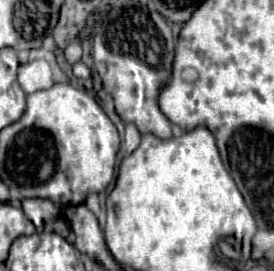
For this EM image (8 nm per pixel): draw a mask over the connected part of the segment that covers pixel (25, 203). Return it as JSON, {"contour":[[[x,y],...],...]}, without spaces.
{"contour":[[[23,198],[21,208],[25,216],[37,226],[37,230],[45,230],[45,226],[51,226],[51,222],[59,216],[59,208],[51,200],[43,198]]]}

